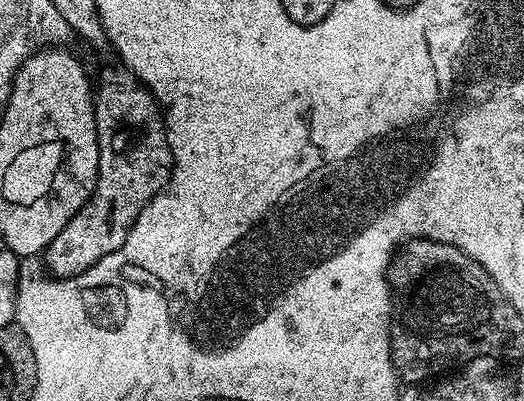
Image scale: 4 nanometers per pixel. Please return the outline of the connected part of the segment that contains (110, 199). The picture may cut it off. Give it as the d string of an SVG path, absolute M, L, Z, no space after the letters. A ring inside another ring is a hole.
M123 66L104 68L100 72L100 88L95 89L96 129L102 163L96 189L88 204L62 226L62 234L50 242L43 253L47 271L56 278L77 276L126 242L138 214L160 192L172 177L172 155L158 101Z

